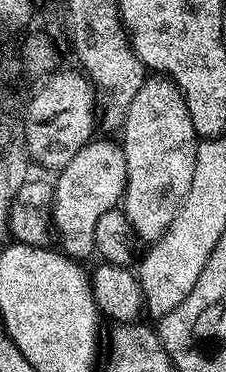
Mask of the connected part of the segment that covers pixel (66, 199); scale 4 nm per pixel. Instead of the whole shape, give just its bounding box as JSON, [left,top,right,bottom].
[53,139,126,260]

